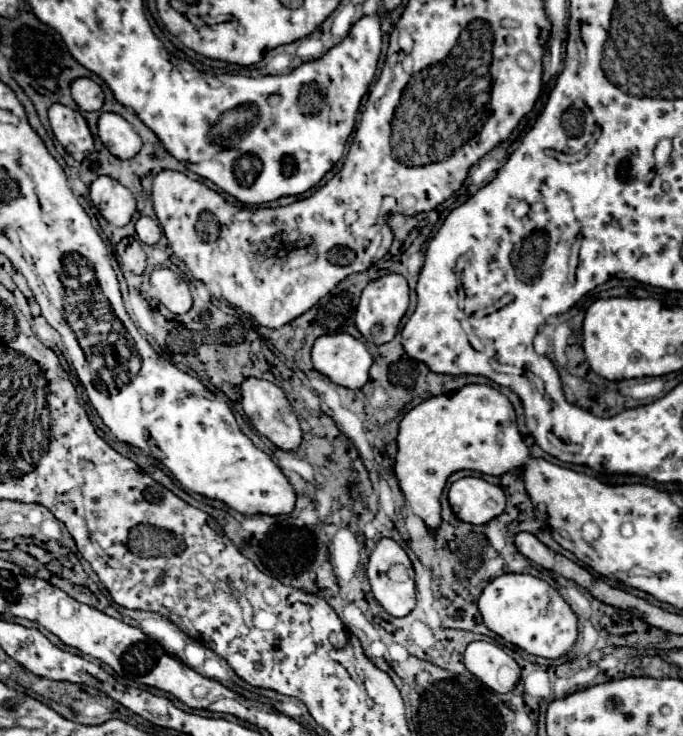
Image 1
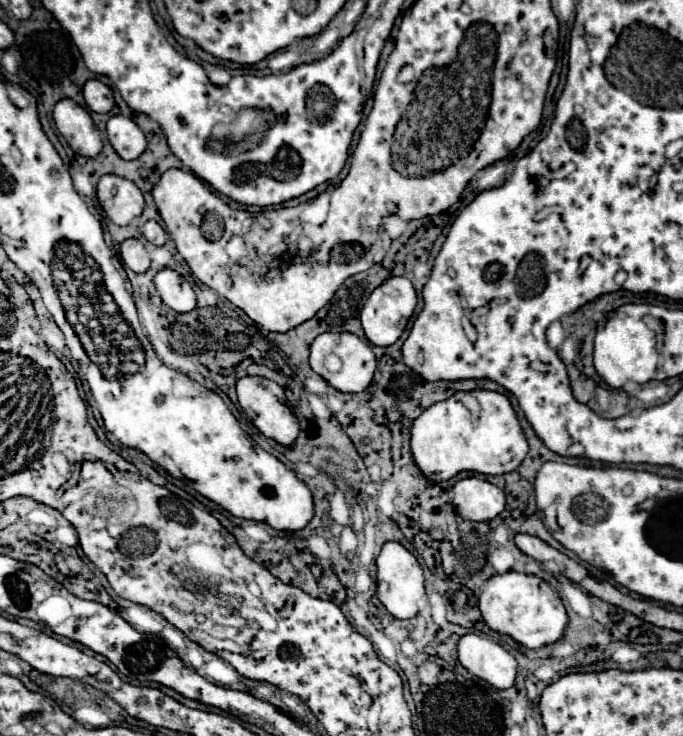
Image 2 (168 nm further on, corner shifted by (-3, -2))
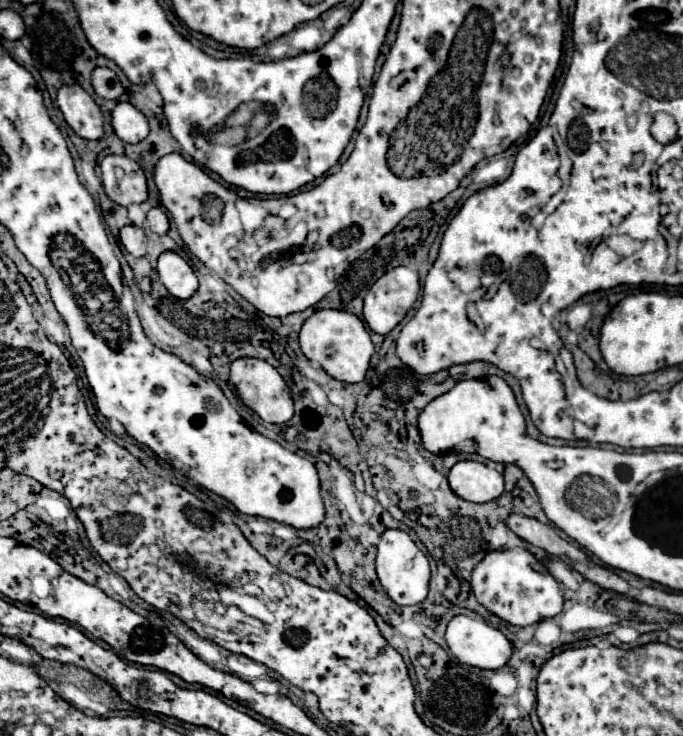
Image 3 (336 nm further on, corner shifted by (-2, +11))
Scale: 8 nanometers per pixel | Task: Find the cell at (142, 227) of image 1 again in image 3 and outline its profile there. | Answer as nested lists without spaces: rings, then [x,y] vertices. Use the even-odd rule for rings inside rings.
[[[151,208],[147,212],[147,224],[155,234],[165,234],[169,230],[169,220],[159,208]]]

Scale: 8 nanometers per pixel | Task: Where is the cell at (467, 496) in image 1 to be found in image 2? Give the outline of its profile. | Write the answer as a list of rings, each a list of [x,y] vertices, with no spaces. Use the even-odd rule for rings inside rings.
[[[466,477],[452,487],[452,501],[460,517],[490,521],[504,511],[504,491],[486,479]]]

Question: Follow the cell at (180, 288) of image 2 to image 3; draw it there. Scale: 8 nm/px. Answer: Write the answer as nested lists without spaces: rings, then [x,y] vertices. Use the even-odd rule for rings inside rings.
[[[163,252],[157,266],[163,286],[181,300],[187,300],[197,290],[197,276],[193,268],[175,252]]]

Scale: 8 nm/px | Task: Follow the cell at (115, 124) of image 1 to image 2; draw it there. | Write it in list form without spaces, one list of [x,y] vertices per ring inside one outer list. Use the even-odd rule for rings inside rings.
[[[114,115],[108,121],[108,139],[122,159],[136,159],[146,149],[142,129],[124,115]]]

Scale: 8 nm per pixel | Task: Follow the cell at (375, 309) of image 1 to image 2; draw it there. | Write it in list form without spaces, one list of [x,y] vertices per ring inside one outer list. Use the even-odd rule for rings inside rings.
[[[406,277],[386,279],[380,287],[376,287],[372,291],[372,295],[366,301],[366,305],[362,309],[362,315],[360,315],[368,341],[372,345],[380,345],[380,347],[388,347],[388,345],[396,343],[398,337],[402,335],[402,331],[406,329],[408,319],[412,317],[416,305],[418,305],[418,295],[416,295],[414,285],[410,283],[410,279],[406,279]]]

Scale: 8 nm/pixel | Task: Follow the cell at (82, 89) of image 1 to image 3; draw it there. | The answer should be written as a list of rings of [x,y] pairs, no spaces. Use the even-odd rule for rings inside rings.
[[[95,68],[93,74],[91,74],[91,84],[93,84],[95,94],[101,96],[101,98],[117,100],[123,94],[119,78],[109,68]]]

